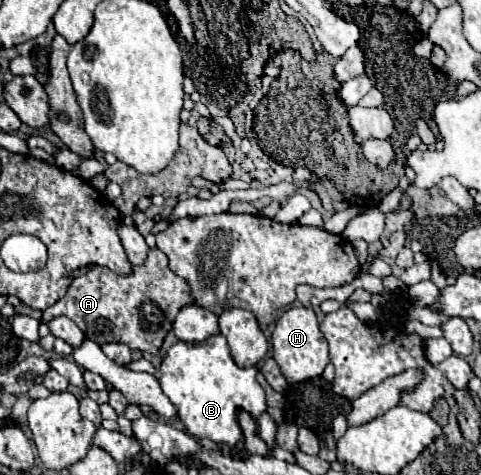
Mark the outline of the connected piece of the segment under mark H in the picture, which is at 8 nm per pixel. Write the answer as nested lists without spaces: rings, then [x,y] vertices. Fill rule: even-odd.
[[[296,306],[296,308],[286,310],[276,322],[276,330],[272,334],[272,346],[274,346],[274,360],[278,362],[284,378],[290,384],[320,376],[324,372],[326,364],[330,362],[328,342],[318,328],[318,320],[316,320],[316,314],[312,308]]]

